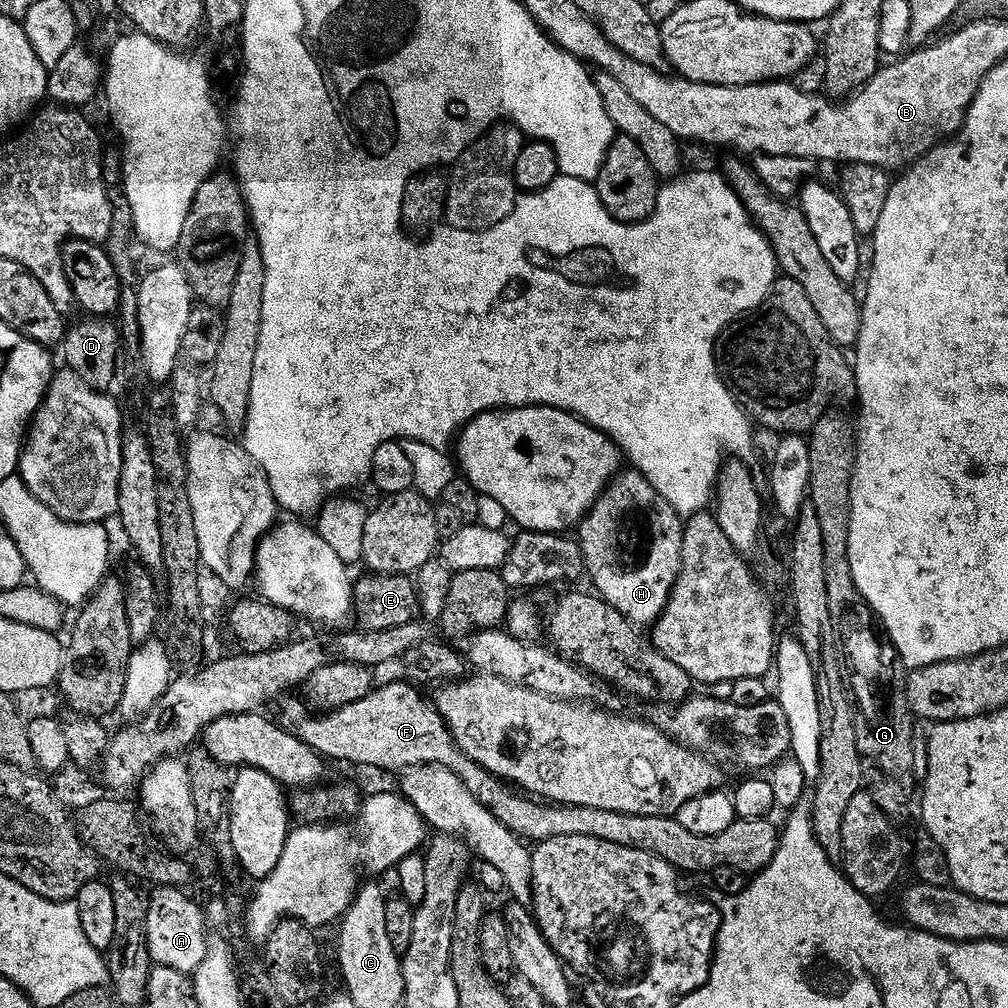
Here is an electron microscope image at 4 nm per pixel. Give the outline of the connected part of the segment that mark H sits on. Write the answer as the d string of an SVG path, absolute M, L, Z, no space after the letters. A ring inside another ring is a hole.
M635 470L621 471L620 475L604 489L598 502L580 524L578 539L584 554L587 575L601 600L618 610L627 620L637 626L655 625L672 597L682 571L685 521L658 494L645 476ZM635 512L644 512L648 523L648 557L644 564L628 564L624 557L624 523Z

